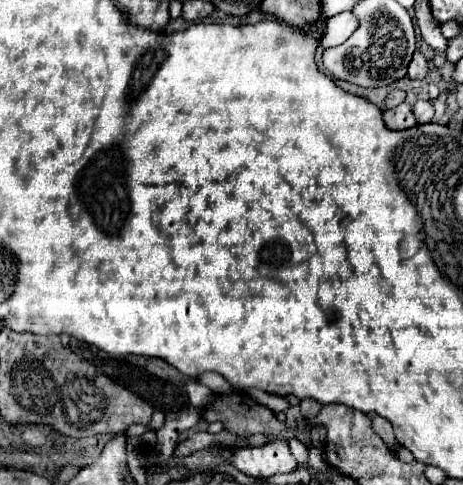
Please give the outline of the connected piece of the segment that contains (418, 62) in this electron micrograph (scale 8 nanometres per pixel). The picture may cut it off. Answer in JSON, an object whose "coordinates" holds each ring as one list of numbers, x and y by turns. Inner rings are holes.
{"coordinates":[[416,51,410,65,408,65,408,77,410,79,424,79,426,73,428,73,428,61,420,51]]}

